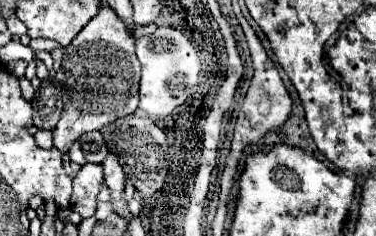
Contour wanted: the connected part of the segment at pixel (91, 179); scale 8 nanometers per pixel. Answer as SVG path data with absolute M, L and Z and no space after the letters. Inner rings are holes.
M83 165L81 171L73 179L73 195L71 209L81 217L93 217L97 209L97 195L103 187L103 165Z

